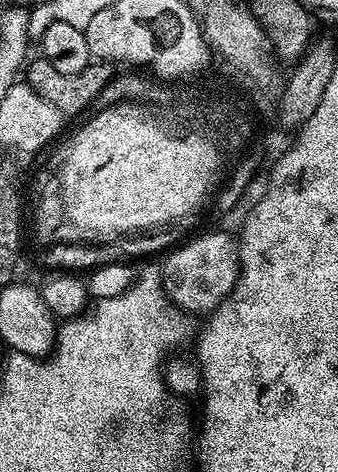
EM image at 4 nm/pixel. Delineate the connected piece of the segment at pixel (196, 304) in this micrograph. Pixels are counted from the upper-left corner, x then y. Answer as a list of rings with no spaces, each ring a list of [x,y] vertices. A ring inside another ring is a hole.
[[[205,234],[202,238],[192,238],[178,245],[166,260],[163,289],[178,310],[205,316],[216,310],[218,304],[233,291],[237,275],[241,273],[239,246],[234,235],[232,238],[229,234]]]

